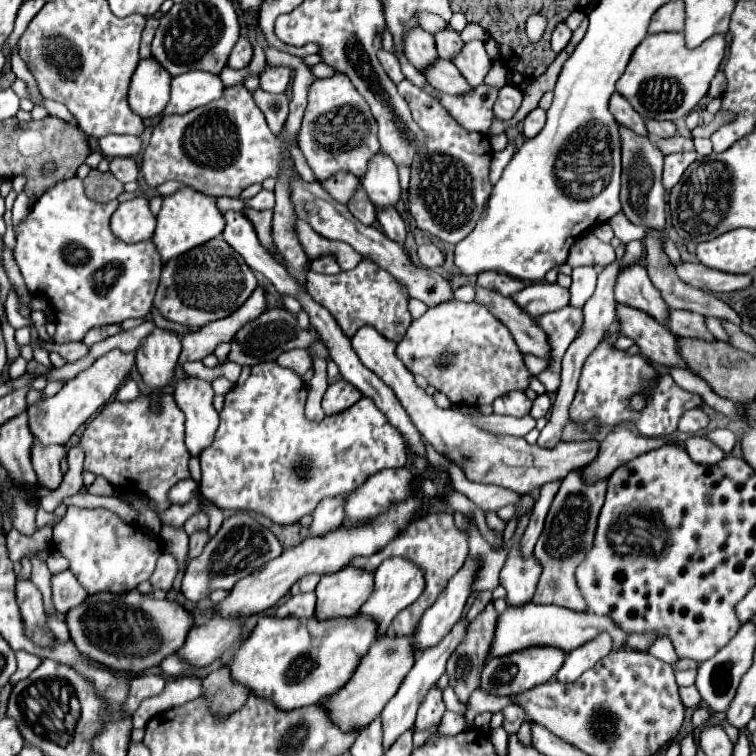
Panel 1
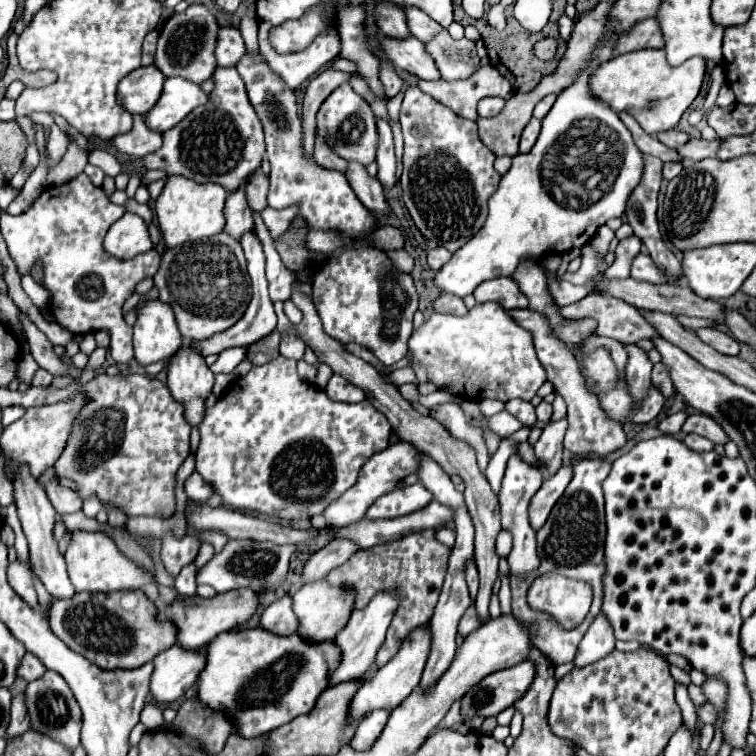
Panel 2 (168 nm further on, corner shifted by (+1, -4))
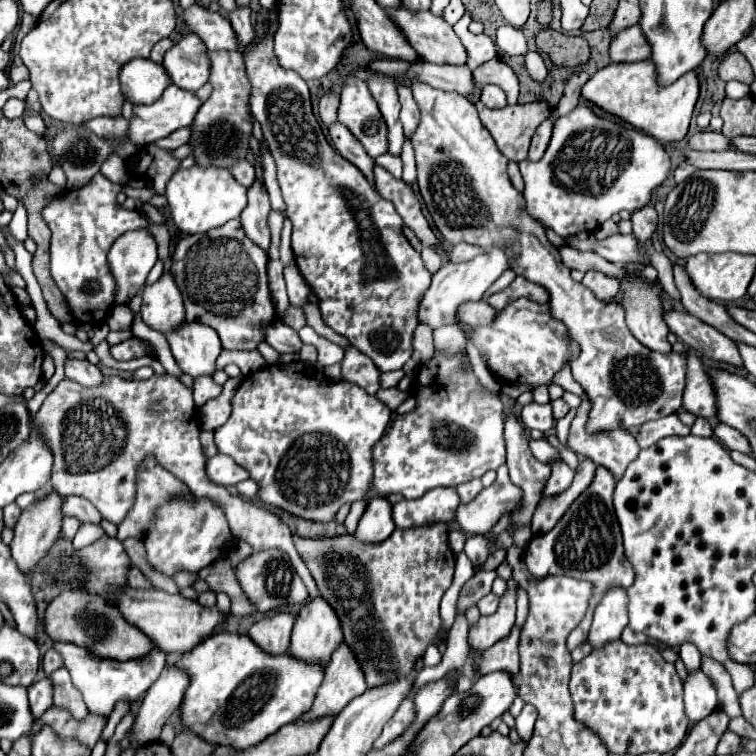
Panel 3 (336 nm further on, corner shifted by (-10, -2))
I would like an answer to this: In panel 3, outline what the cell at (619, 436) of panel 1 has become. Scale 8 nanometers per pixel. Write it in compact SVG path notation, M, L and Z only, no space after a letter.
M623 268L627 272L627 276L623 276L623 284L621 284L621 304L625 308L627 314L627 326L631 330L631 334L637 336L637 340L641 344L645 344L651 350L657 352L671 352L671 344L667 340L669 328L663 320L663 286L659 280L647 280L645 276L641 276L639 270L629 270Z

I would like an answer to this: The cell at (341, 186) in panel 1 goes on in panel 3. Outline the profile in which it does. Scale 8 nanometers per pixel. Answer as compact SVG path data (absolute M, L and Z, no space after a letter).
M327 90L319 100L319 114L327 126L337 120L337 106L339 106L339 94L333 90Z

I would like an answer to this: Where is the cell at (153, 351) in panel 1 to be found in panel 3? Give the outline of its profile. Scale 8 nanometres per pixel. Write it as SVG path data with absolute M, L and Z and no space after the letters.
M163 272L157 282L143 288L141 316L147 326L163 334L181 326L185 320L185 308L181 292L175 284L175 276L171 272Z

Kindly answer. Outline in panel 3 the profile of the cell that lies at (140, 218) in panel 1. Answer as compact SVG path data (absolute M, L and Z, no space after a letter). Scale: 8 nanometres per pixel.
M147 230L125 232L107 256L111 274L117 284L115 306L127 304L145 286L147 274L157 262L157 244Z

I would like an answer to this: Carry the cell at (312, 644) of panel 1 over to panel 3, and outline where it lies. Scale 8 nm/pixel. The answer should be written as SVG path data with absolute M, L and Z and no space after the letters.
M215 632L207 636L191 652L185 652L175 664L189 676L189 686L179 706L183 728L191 730L195 736L203 738L209 744L221 744L239 750L247 750L259 744L281 726L291 724L303 712L309 712L319 682L323 680L323 668L315 664L303 664L289 654L263 656L263 652L259 652L259 648L255 648L255 644L247 640L247 636L239 636L233 632Z

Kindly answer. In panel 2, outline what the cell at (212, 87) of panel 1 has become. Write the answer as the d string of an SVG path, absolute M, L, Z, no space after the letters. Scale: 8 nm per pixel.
M166 78L160 102L148 112L148 116L144 116L146 126L156 132L166 132L206 102L208 94L200 88L200 84L184 78Z

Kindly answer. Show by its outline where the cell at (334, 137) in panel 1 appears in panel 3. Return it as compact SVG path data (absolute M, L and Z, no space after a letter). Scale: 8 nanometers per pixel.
M357 76L345 78L337 120L351 130L369 156L377 158L387 152L387 126L365 80Z

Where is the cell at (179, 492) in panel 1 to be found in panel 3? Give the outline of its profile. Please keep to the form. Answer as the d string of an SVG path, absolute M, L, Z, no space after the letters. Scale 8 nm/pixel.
M223 454L209 458L207 474L211 476L211 480L215 484L223 484L223 486L235 486L249 478L249 472L243 466L239 466L235 460L231 460L229 456L223 456Z

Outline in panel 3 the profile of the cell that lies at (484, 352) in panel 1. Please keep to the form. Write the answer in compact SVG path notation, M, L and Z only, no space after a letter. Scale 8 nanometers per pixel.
M519 298L507 304L503 312L497 312L491 324L475 328L471 340L481 354L487 354L487 368L491 374L501 382L507 380L509 384L551 384L551 378L567 362L579 356L579 346L567 336L565 324L551 316L549 304L537 304L529 298Z

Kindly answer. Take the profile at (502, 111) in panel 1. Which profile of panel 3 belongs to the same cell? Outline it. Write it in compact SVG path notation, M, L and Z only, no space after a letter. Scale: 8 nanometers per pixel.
M485 84L481 88L481 102L489 108L505 108L507 100L505 100L505 92L493 84Z

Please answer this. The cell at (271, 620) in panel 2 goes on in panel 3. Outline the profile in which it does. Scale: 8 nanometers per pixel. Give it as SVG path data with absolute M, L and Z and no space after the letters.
M275 612L261 618L249 628L249 638L267 654L283 654L289 648L295 616L287 612Z

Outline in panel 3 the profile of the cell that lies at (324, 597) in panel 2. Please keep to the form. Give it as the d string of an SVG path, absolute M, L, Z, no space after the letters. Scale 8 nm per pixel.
M317 596L313 600L307 600L307 604L301 608L295 620L295 626L293 626L291 644L287 652L291 652L291 656L295 656L297 660L319 664L321 668L327 668L331 654L341 646L341 642L343 642L343 632L341 632L339 618L335 616L335 612L331 612L331 606L327 604L327 600Z

